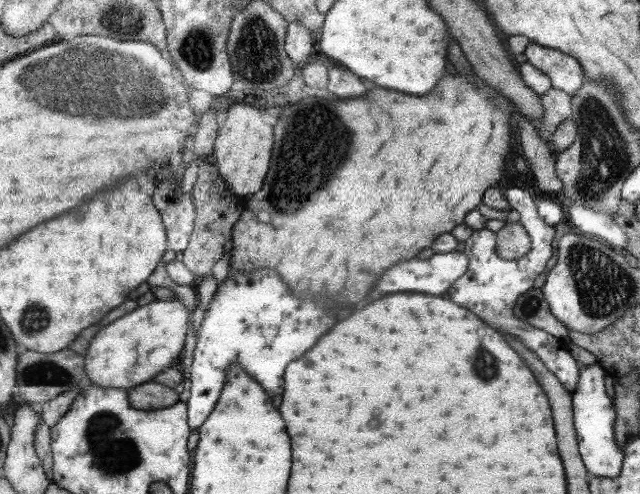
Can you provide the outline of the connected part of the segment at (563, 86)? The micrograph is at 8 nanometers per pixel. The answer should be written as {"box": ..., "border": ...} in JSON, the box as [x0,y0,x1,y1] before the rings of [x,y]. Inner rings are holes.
{"box":[521,41,586,98],"border":[[[530,41],[521,59],[527,60],[532,66],[549,76],[552,87],[571,98],[586,82],[586,73],[579,60],[560,52],[559,49],[546,48]]]}

